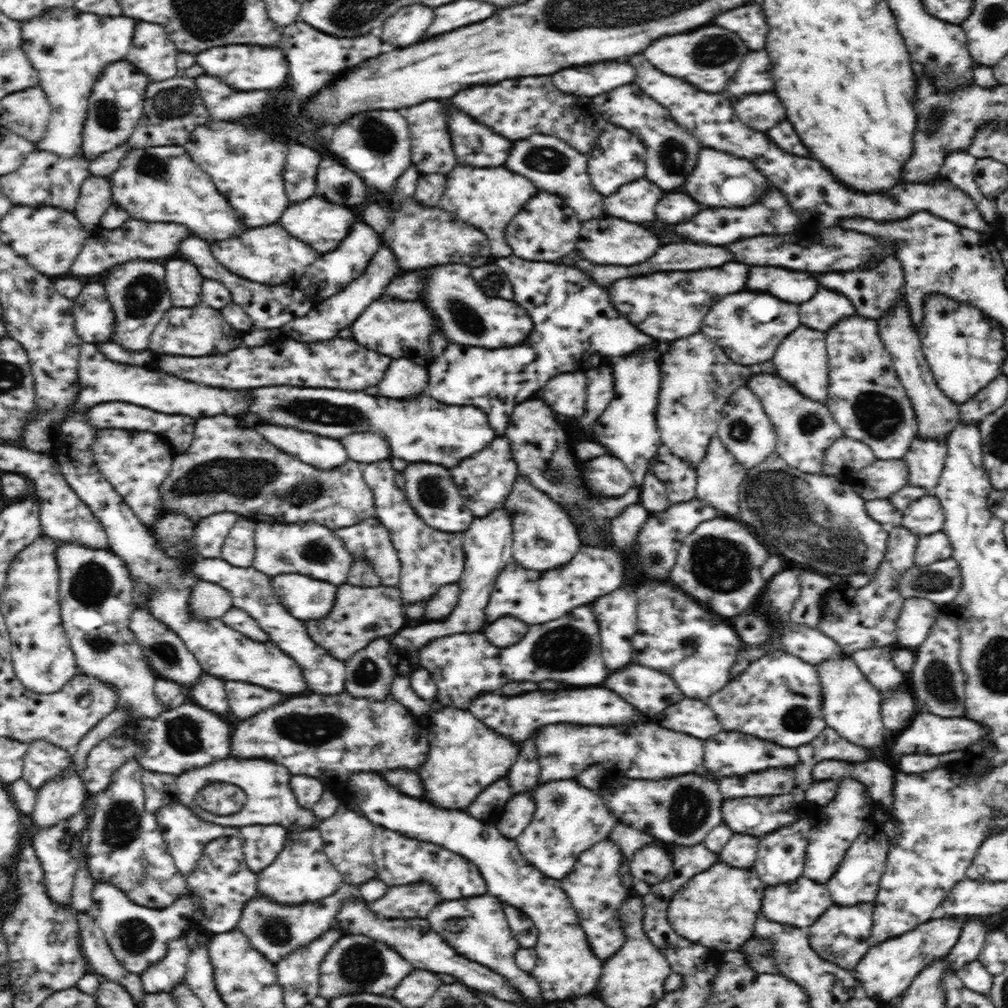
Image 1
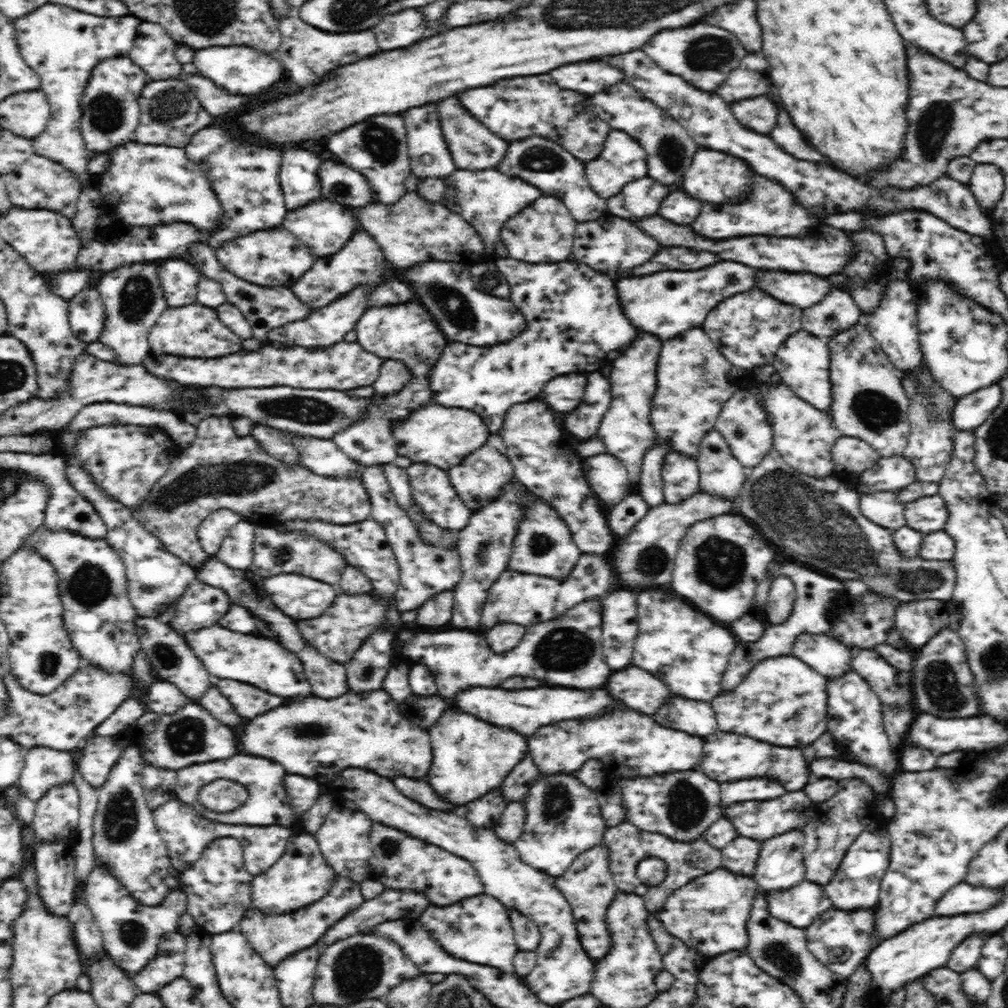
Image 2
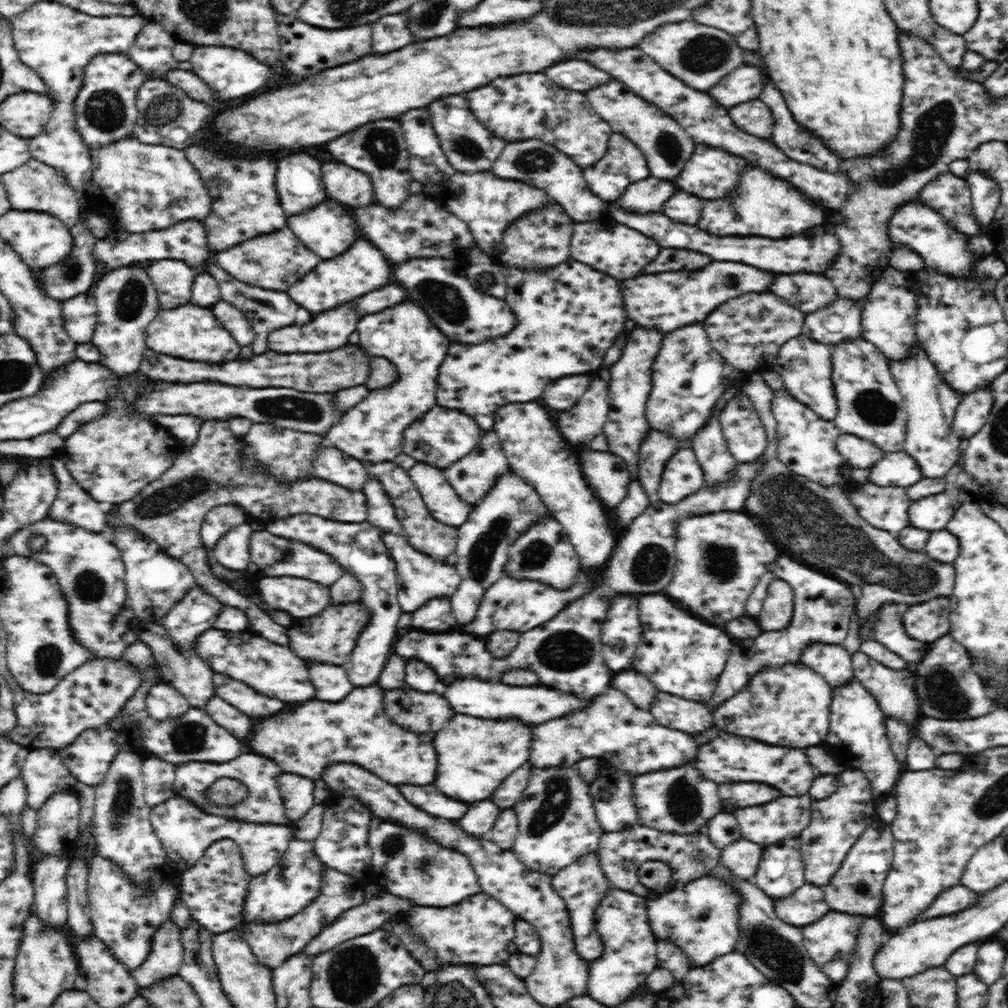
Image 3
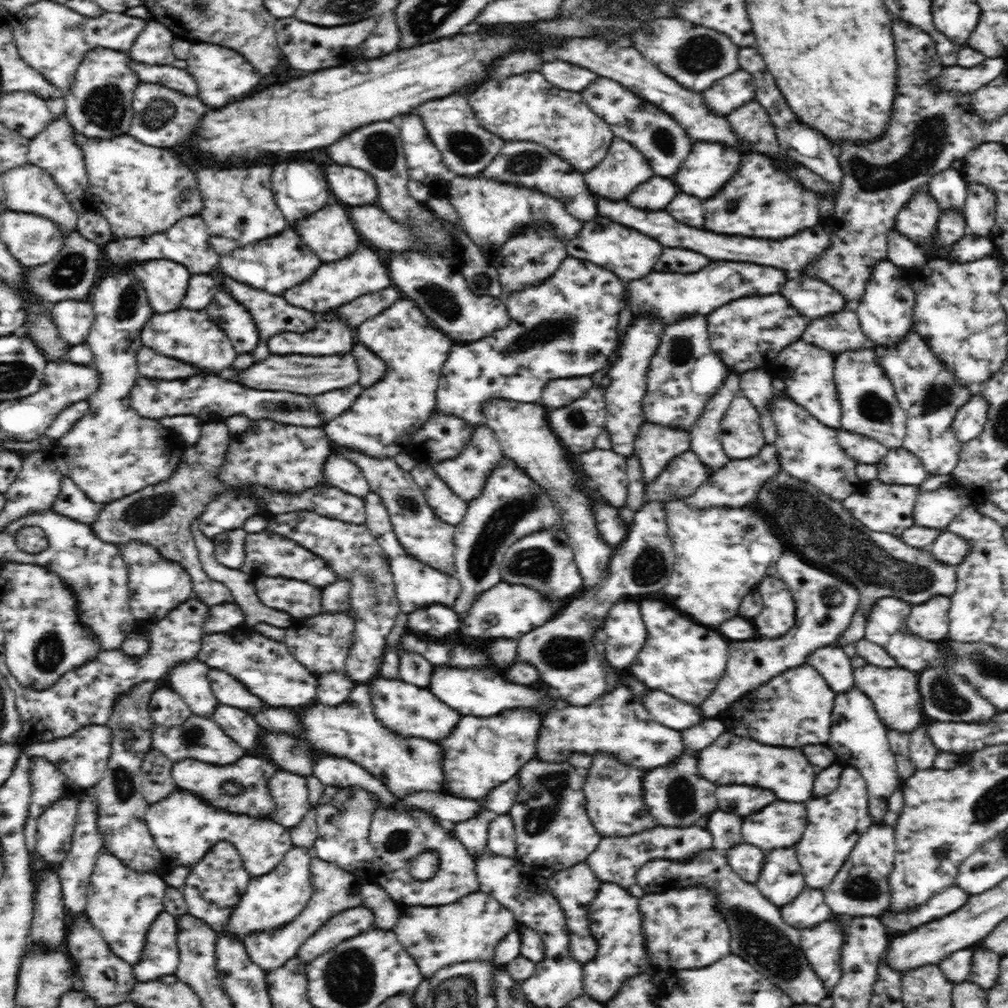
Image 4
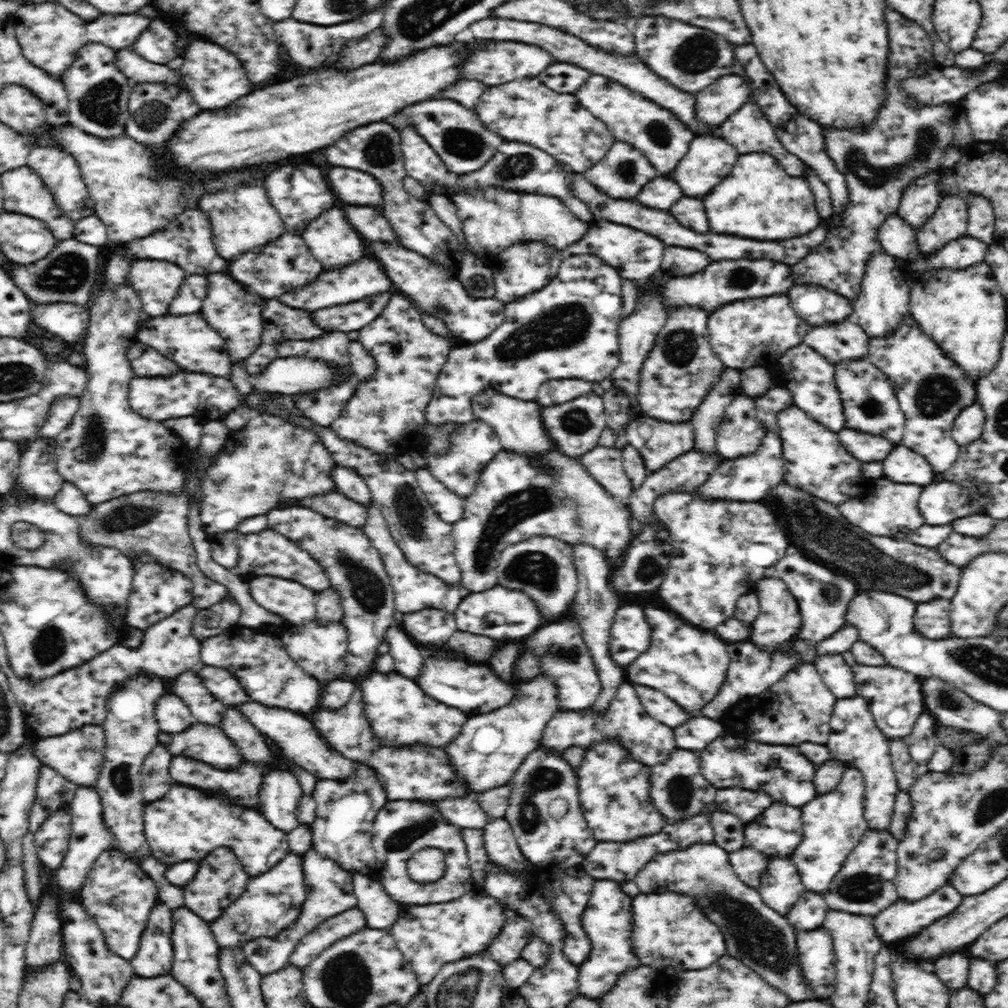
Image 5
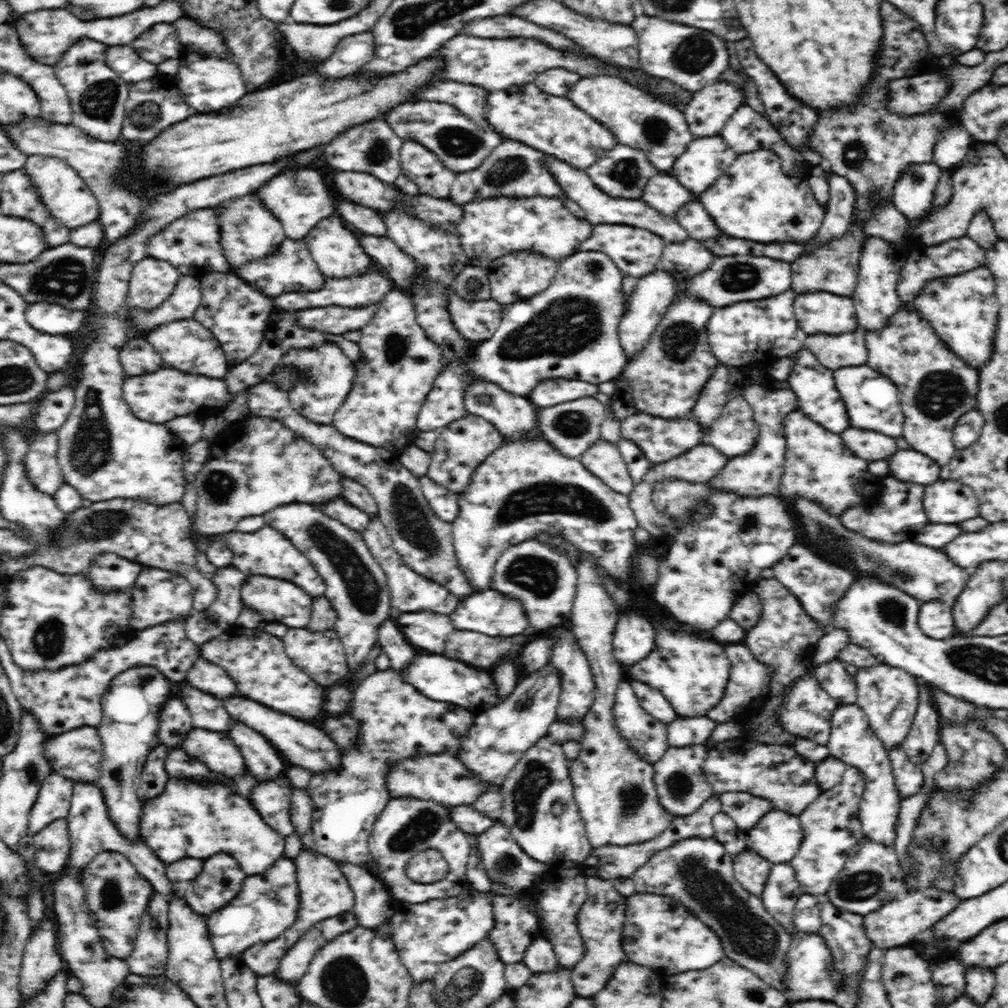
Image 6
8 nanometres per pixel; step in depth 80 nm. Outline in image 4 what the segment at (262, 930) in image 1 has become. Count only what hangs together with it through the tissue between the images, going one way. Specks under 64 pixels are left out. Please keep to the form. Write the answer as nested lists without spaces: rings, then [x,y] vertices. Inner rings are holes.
[[[312,856],[310,866],[310,880],[316,883],[316,886],[305,910],[294,920],[280,928],[274,928],[274,930],[268,930],[268,932],[252,932],[243,940],[250,960],[262,970],[269,972],[275,968],[280,968],[297,955],[302,943],[309,936],[312,936],[327,920],[340,912],[363,905],[359,893],[359,886],[362,882],[360,876],[342,870],[334,863],[326,862],[316,856]]]

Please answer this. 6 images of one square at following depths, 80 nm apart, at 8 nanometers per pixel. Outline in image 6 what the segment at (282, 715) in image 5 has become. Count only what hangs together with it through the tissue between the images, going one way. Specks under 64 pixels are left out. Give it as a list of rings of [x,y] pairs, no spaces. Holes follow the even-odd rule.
[[[240,696],[226,698],[224,708],[230,712],[230,716],[234,720],[238,720],[238,722],[254,728],[262,736],[266,736],[282,752],[281,756],[286,756],[286,760],[292,766],[298,764],[298,767],[308,769],[314,774],[320,774],[320,772],[334,772],[342,764],[340,750],[338,750],[336,743],[330,739],[330,736],[326,736],[322,730],[318,730],[318,728],[314,728],[302,720],[274,712],[274,710],[270,710],[270,708],[266,708],[252,699],[240,698]]]

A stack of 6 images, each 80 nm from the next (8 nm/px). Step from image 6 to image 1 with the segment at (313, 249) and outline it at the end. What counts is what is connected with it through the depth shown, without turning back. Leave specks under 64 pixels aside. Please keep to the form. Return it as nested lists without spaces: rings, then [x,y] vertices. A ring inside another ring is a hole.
[[[314,196],[296,204],[289,204],[280,217],[279,223],[294,238],[305,242],[319,254],[332,252],[348,236],[350,228],[358,221],[351,210],[339,204]]]

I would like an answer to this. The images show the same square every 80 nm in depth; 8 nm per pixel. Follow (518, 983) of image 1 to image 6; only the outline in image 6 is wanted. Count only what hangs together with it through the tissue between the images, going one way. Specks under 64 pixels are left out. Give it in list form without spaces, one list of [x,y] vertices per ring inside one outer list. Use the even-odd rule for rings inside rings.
[[[474,889],[444,900],[428,900],[426,904],[398,904],[398,908],[402,908],[396,911],[390,922],[394,930],[392,941],[414,981],[432,980],[439,965],[488,938],[494,926],[492,897],[488,891]]]

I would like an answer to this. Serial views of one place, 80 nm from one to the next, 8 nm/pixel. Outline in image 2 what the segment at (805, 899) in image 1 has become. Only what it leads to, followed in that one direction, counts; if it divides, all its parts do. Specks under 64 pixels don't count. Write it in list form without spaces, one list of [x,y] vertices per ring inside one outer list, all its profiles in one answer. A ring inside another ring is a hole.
[[[808,880],[788,890],[765,892],[765,895],[770,916],[796,928],[805,929],[832,907],[823,885]]]

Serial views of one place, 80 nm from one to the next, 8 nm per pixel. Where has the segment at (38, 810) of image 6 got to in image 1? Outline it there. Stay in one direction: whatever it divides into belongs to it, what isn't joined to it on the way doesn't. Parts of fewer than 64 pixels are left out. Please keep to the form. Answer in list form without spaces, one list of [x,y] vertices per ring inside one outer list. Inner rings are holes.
[[[42,738],[28,743],[21,778],[37,792],[70,766],[70,753]]]

